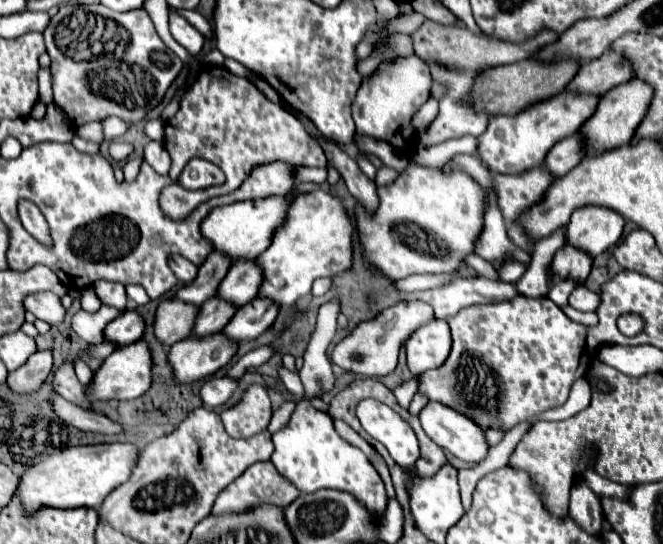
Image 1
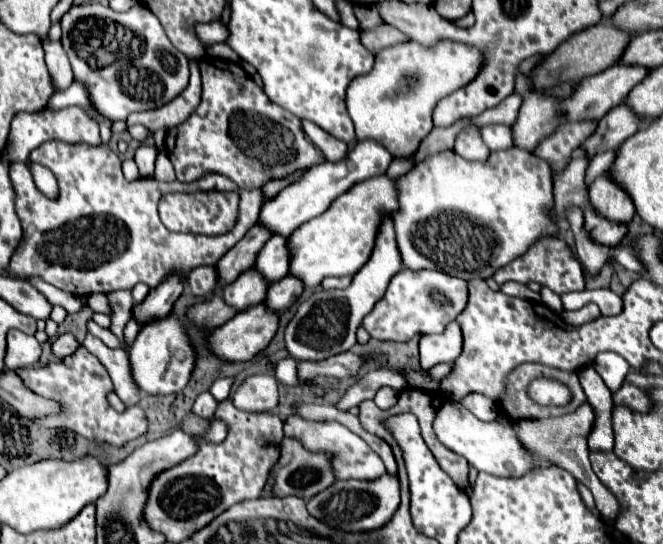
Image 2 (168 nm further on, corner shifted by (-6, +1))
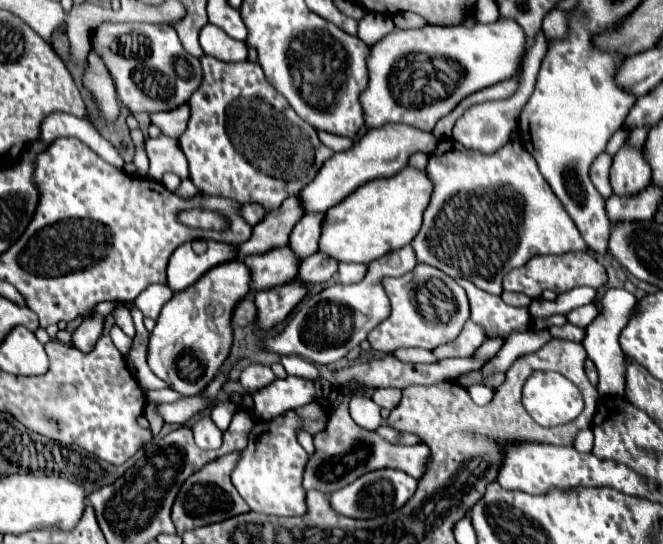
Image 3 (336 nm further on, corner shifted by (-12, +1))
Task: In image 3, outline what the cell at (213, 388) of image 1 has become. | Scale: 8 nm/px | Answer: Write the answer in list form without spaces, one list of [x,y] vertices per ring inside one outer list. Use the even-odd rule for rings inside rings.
[[[206,414],[202,418],[198,418],[192,424],[192,432],[194,432],[194,440],[202,450],[218,450],[222,444],[222,432],[220,428],[214,424],[214,420]]]

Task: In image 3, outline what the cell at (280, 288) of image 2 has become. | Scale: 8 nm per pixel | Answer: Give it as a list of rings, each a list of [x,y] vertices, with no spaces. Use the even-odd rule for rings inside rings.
[[[314,254],[300,262],[296,278],[304,284],[322,284],[336,274],[336,268],[338,268],[336,260],[332,260],[324,254]]]

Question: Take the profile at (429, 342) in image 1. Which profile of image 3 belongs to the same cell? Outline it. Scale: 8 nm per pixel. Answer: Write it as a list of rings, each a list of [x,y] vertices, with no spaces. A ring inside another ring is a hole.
[[[468,320],[460,332],[460,336],[456,336],[456,340],[440,346],[440,348],[434,348],[432,354],[440,360],[440,358],[454,358],[454,356],[460,356],[460,358],[468,358],[474,354],[474,350],[484,342],[484,330],[474,324],[472,320]]]

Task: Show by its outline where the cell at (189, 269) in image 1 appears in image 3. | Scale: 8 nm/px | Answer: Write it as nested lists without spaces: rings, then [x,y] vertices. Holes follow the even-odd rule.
[[[224,262],[218,264],[214,268],[210,268],[192,288],[174,294],[162,308],[154,330],[150,332],[150,344],[148,344],[148,366],[150,370],[158,376],[158,378],[166,378],[168,376],[168,386],[184,396],[194,396],[198,394],[220,370],[222,362],[226,360],[230,346],[232,346],[232,326],[230,326],[230,318],[232,318],[232,310],[236,306],[238,300],[242,300],[248,294],[248,268],[244,266],[244,262]]]

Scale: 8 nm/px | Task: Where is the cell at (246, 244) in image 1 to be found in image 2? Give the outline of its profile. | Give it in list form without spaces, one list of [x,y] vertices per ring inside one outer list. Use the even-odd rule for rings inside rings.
[[[360,140],[354,150],[350,150],[350,154],[340,160],[340,162],[322,162],[322,164],[314,164],[312,168],[308,168],[300,180],[288,184],[274,200],[268,200],[262,210],[260,210],[260,224],[266,224],[274,234],[282,234],[282,236],[290,236],[296,228],[300,228],[304,222],[308,222],[310,218],[320,216],[322,212],[328,210],[328,206],[348,188],[352,188],[354,184],[368,180],[372,176],[382,176],[386,174],[388,166],[392,162],[390,152],[386,152],[386,148],[382,148],[382,144],[374,142],[374,140]]]

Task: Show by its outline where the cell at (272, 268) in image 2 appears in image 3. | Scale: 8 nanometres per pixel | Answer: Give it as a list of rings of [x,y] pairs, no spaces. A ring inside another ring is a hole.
[[[308,214],[308,216],[302,216],[302,220],[292,228],[288,246],[292,248],[298,260],[304,260],[318,250],[322,218],[324,214]]]

